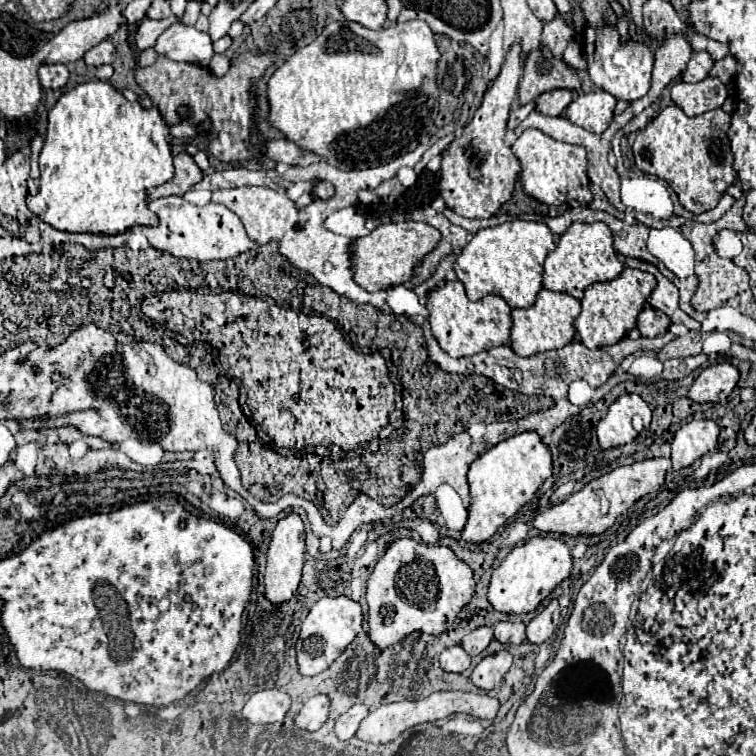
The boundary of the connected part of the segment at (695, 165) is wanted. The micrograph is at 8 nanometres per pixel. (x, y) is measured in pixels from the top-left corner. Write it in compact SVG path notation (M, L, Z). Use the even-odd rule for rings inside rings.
M667 106L637 134L633 144L635 164L641 172L665 180L677 192L685 210L693 214L707 212L717 206L719 198L737 178L727 138L729 126L731 114L723 112L723 108L689 118L679 106Z

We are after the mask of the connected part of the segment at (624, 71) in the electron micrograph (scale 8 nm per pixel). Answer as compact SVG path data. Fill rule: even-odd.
M603 24L599 28L585 28L583 34L583 56L587 60L587 72L591 82L613 94L619 100L633 102L649 92L651 86L651 70L653 70L653 52L645 42L635 42L633 38L627 38L625 44L621 44L621 36L615 24Z

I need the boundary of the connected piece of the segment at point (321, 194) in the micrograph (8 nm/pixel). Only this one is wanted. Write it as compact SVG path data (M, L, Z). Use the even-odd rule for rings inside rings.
M315 182L313 192L315 192L315 196L321 198L321 200L329 200L329 198L335 196L335 188L333 188L333 184L329 184L329 182Z

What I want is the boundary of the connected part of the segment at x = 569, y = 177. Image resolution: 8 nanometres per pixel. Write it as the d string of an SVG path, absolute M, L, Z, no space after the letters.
M525 130L513 144L513 154L521 162L521 186L523 190L543 204L553 204L553 200L577 200L579 204L589 204L593 200L587 178L587 158L583 146L571 146L557 142L541 130Z

